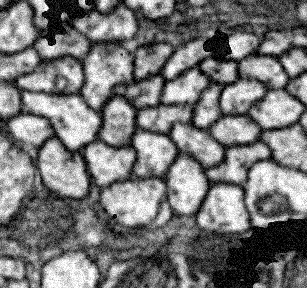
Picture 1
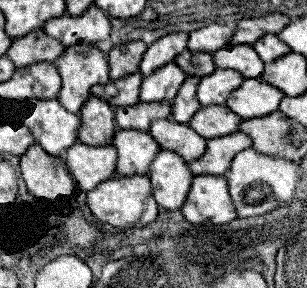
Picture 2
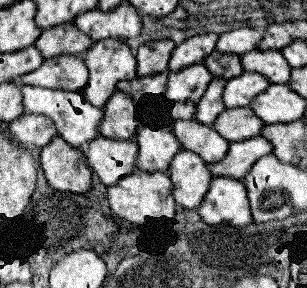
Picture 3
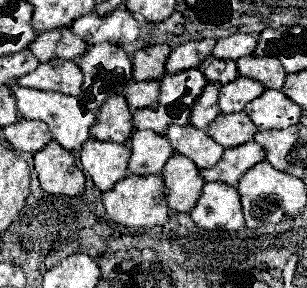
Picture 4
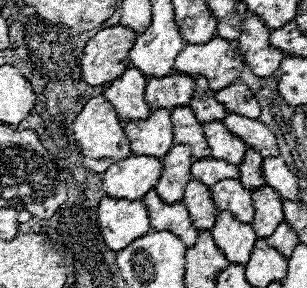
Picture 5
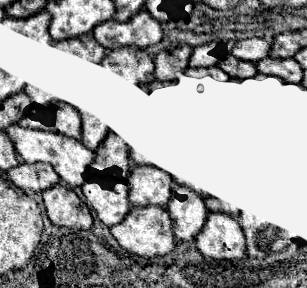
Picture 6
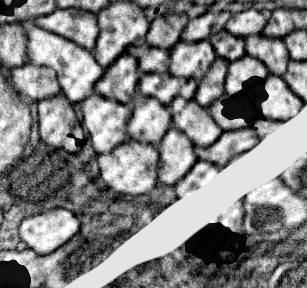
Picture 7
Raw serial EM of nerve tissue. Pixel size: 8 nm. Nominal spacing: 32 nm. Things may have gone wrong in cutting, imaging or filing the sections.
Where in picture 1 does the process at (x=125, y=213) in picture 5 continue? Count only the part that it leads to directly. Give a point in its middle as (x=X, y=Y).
(x=223, y=211)

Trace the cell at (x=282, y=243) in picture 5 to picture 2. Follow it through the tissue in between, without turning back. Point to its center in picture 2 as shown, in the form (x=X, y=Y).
(x=270, y=49)

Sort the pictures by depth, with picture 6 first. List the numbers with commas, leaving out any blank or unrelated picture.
6, 7, 4, 3, 2, 1, 5

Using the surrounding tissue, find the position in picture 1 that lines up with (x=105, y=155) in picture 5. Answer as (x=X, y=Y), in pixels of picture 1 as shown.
(x=158, y=204)

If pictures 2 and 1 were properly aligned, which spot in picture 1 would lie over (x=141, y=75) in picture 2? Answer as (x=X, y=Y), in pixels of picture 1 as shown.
(x=164, y=78)

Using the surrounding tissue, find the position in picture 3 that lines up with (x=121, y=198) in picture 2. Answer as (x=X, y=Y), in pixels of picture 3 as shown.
(x=141, y=195)

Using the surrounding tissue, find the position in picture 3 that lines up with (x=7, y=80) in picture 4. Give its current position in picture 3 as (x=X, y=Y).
(x=11, y=77)

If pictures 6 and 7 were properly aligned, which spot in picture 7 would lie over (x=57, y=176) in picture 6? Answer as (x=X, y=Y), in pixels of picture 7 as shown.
(x=58, y=88)

